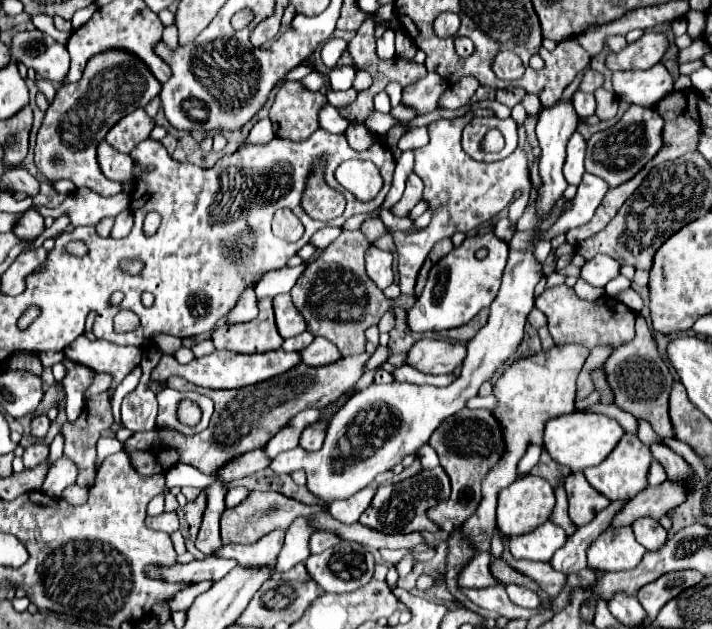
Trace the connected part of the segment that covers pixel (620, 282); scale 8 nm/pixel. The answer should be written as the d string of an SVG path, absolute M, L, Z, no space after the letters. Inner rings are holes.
M619 275L605 286L605 291L608 296L615 297L618 293L629 288L630 285L631 281L629 279L623 275Z

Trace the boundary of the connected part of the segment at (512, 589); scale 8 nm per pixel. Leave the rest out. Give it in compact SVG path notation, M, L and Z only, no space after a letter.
M506 585L506 591L510 595L510 599L520 605L520 607L528 607L528 609L536 609L542 599L538 597L538 593L526 589L526 587L518 587L518 585Z

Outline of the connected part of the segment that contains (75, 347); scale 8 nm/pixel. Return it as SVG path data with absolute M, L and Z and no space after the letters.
M86 335L74 339L66 349L64 355L76 363L82 363L98 373L110 373L114 383L110 387L110 395L114 387L140 363L142 351L138 347L124 347L116 343L108 343L104 339L90 341Z

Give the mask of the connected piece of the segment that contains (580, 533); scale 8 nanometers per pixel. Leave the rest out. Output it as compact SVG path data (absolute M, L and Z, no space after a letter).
M612 501L604 511L600 511L596 515L594 521L590 521L588 525L584 527L578 527L574 535L568 537L566 545L550 559L552 567L556 571L562 571L566 575L570 573L578 573L582 569L588 567L588 559L586 559L586 551L592 543L592 539L596 539L608 525L610 525L610 519L614 517L614 513L622 507L624 503L622 501Z

